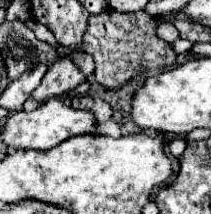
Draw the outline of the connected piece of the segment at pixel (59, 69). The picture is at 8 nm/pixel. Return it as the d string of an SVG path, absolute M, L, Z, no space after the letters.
M63 58L59 62L55 62L47 74L43 76L41 84L33 90L33 98L37 102L47 102L49 98L59 98L59 96L67 96L71 90L75 90L81 82L85 80L85 76L79 72L79 68Z

